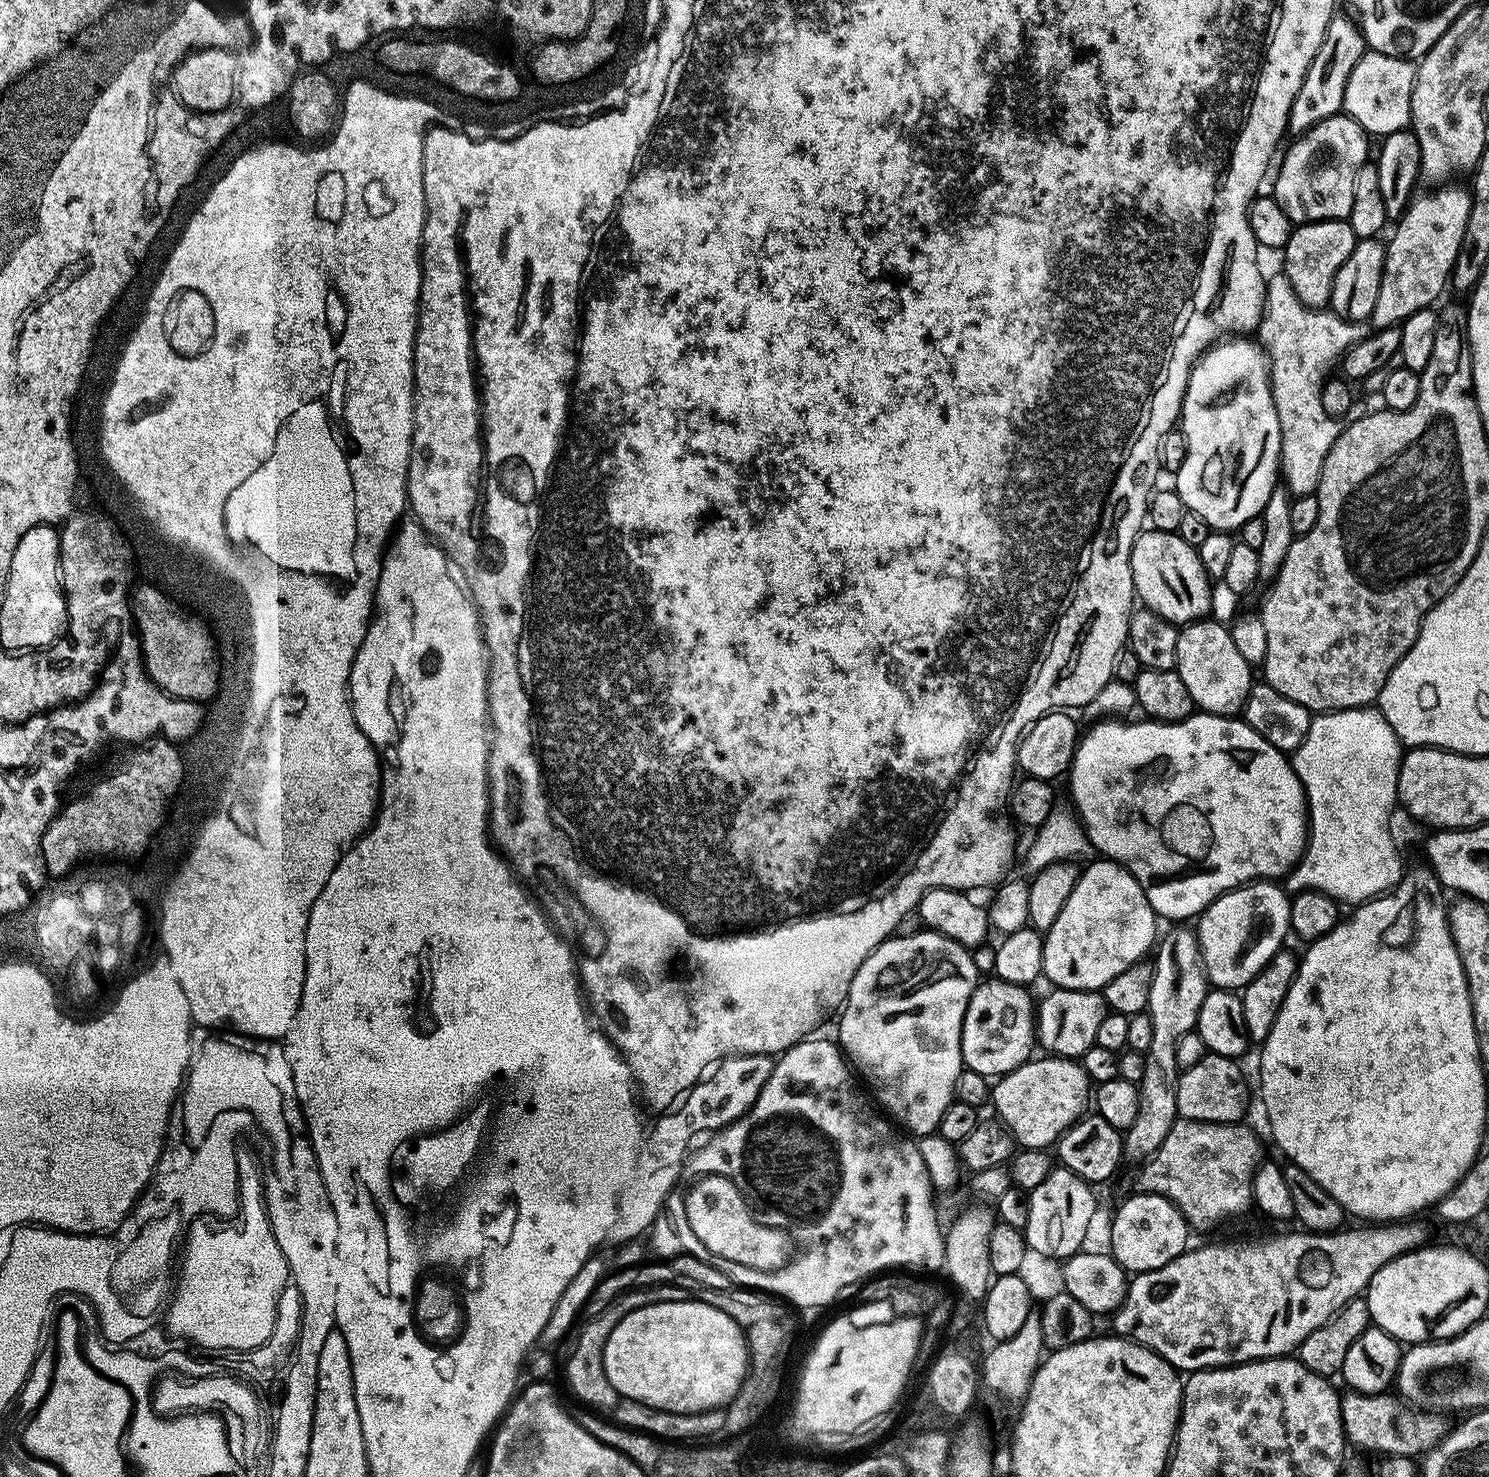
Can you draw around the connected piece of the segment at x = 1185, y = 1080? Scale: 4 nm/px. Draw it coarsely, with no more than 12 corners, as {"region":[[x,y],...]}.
{"region":[[1205,1054],[1183,1069],[1178,1113],[1235,1124],[1248,1084],[1230,1056]]}

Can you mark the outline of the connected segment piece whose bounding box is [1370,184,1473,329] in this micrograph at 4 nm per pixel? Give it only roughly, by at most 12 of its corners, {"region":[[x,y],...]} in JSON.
{"region":[[1473,193],[1417,195],[1388,240],[1377,329],[1449,287]]}

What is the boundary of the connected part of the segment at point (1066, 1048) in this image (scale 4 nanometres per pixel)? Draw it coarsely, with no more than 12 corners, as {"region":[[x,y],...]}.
{"region":[[1056,988],[1039,1001],[1045,1053],[1082,1058],[1110,1009],[1099,991]]}

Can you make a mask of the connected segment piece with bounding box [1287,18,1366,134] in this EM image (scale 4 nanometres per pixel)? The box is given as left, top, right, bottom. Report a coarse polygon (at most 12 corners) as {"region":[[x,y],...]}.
{"region":[[1333,19],[1290,106],[1289,133],[1343,109],[1365,51],[1359,23]]}

